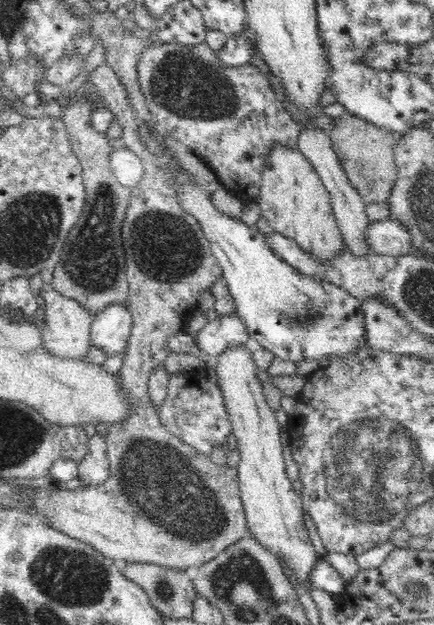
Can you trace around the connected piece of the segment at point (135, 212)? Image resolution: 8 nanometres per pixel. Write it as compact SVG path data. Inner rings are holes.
M104 63L98 66L92 73L90 73L89 77L92 86L96 88L96 91L99 92L99 95L101 95L101 99L103 99L103 101L106 103L106 108L111 110L116 115L117 123L119 123L121 126L122 136L120 138L119 144L125 146L127 149L131 150L131 152L134 152L138 158L143 161L143 167L145 167L143 180L141 180L139 184L136 184L132 188L131 202L127 208L125 220L123 220L123 224L121 226L122 242L125 251L126 262L125 272L127 275L127 281L129 281L129 296L127 300L127 307L131 311L133 317L133 326L131 326L131 334L129 336L129 340L124 352L126 355L123 360L121 370L118 372L118 378L120 378L122 385L121 391L127 395L127 401L129 401L131 412L129 412L129 418L127 418L127 420L123 420L121 424L107 424L106 426L108 432L105 434L105 445L107 445L107 457L109 457L109 469L111 469L111 472L109 472L109 478L105 480L103 484L89 486L81 485L77 486L77 488L73 490L65 489L62 486L59 486L59 490L53 490L51 488L42 487L39 483L39 485L36 485L32 488L21 488L21 492L17 492L17 497L21 497L25 503L31 503L28 512L31 512L31 514L34 512L36 516L43 518L47 523L49 523L49 526L53 527L53 529L65 533L72 539L81 540L91 545L93 548L95 548L95 550L107 556L107 558L113 560L125 560L129 563L143 562L147 564L158 564L159 566L166 566L167 568L174 568L175 570L185 571L187 568L191 568L191 566L199 568L202 564L205 564L205 562L209 562L209 560L213 560L215 556L221 554L225 548L229 548L231 544L235 544L237 540L245 538L248 526L245 509L243 508L243 501L241 500L239 490L237 467L231 467L227 465L227 463L224 465L215 465L209 455L196 451L195 448L186 445L183 443L183 441L181 441L181 439L178 439L174 434L171 434L171 432L169 432L160 423L159 413L157 413L155 406L151 404L148 393L148 381L151 371L156 366L163 364L165 358L173 353L169 347L169 344L167 343L167 338L169 338L169 336L175 336L175 334L186 332L188 329L187 323L191 320L193 314L198 312L197 308L199 308L199 306L197 306L197 300L199 300L199 294L213 286L217 280L223 280L223 273L221 272L219 262L217 262L215 255L213 255L209 240L207 240L205 234L201 230L199 221L197 221L197 219L193 217L191 213L187 213L187 211L181 207L179 199L177 199L177 187L175 186L177 186L178 180L176 180L176 174L174 174L174 170L168 166L168 158L166 158L165 155L157 155L153 149L148 148L148 142L144 139L144 136L142 136L142 131L140 131L141 122L137 118L137 115L134 113L133 109L131 109L125 87L121 84L121 81L119 80L117 74L115 74L115 71L107 63Z

